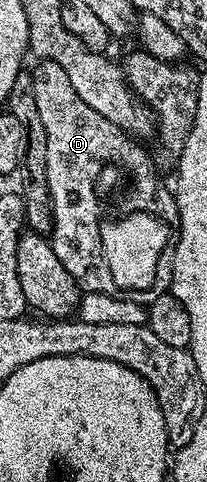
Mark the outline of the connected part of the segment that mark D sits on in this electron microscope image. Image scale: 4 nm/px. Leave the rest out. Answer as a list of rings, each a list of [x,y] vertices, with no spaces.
[[[39,60],[36,68],[30,69],[33,78],[33,98],[37,102],[37,114],[41,114],[41,126],[45,126],[47,149],[47,181],[51,195],[51,231],[49,243],[53,254],[69,270],[83,292],[100,292],[115,296],[111,274],[103,263],[103,242],[99,242],[101,222],[96,222],[94,213],[97,205],[91,198],[91,180],[99,172],[103,160],[121,162],[133,147],[128,133],[109,118],[101,118],[93,106],[89,106],[73,90],[65,70],[57,62]]]

